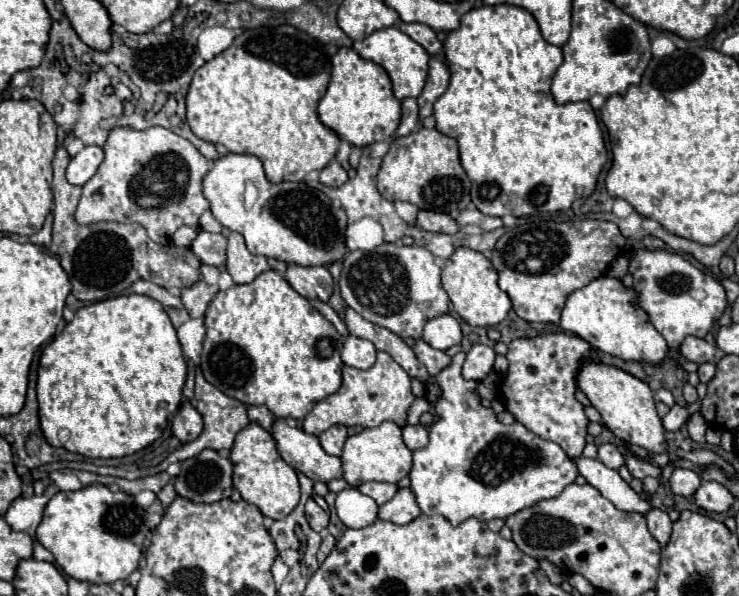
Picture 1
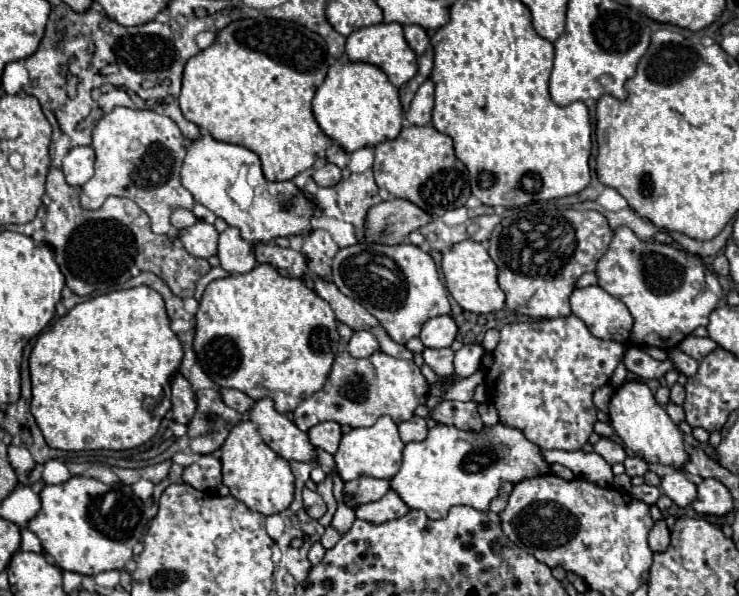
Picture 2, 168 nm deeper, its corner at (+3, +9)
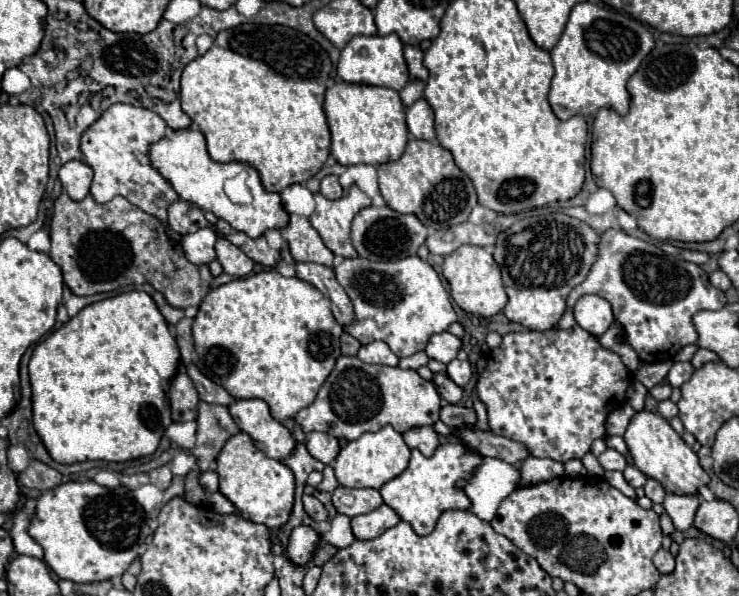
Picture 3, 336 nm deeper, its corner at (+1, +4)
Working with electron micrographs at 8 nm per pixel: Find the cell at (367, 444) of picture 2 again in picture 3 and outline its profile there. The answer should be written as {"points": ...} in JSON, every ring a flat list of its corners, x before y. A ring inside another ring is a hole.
{"points":[[386,425,380,431,364,433,358,439,350,441,346,447,342,447,334,461,334,471,336,471,336,479,342,487,380,489,384,483,398,477,408,467,408,461,410,461,410,449,404,443,402,433,398,433,394,427]]}

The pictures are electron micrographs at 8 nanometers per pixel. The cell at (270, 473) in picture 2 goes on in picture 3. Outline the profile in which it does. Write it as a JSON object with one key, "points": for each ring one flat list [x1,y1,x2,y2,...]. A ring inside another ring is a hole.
{"points":[[242,431,226,441,216,461,218,461,216,471,220,477,220,493,228,497,246,519,262,523,268,529,274,529,288,521,294,505,294,475,282,461,266,457,254,445,250,435]]}

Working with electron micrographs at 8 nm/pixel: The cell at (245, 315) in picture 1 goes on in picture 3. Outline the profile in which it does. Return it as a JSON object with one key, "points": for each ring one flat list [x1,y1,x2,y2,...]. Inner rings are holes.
{"points":[[260,271,226,285,210,289,200,303,198,315,192,325,196,367,214,383,222,385,234,399,264,399,276,421,294,417,300,409,308,407,326,377,332,373,340,357,342,327,336,323,330,299,310,283,296,277,282,277,278,271]]}

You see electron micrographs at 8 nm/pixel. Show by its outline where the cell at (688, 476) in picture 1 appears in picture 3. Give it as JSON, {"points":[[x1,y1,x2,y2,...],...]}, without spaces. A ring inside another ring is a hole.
{"points":[[666,493,664,499,664,509,670,515,672,523,676,529,686,531,696,515,698,509,698,495,676,495,676,493]]}

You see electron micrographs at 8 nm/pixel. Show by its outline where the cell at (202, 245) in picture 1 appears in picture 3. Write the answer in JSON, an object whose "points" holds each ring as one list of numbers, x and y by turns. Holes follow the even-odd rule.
{"points":[[204,227,204,229,198,229,196,233,184,235,182,249,186,253,186,259,190,259,190,263,194,263,194,265,214,261,216,259,216,251,214,251,216,239,218,239,218,235,212,227]]}

